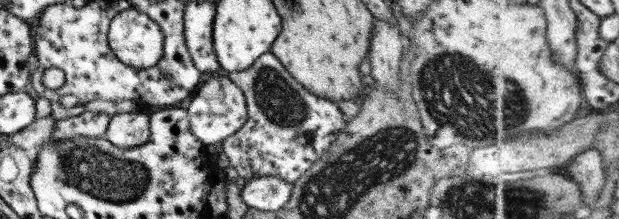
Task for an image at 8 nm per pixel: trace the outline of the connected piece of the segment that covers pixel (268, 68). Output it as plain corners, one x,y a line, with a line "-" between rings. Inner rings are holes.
270,52
261,54
247,69
225,75
243,92
248,118
233,135
224,139
220,151
245,181
275,176
293,183
344,130
347,119
336,103
307,91
-
299,134
307,139
304,145
295,141

